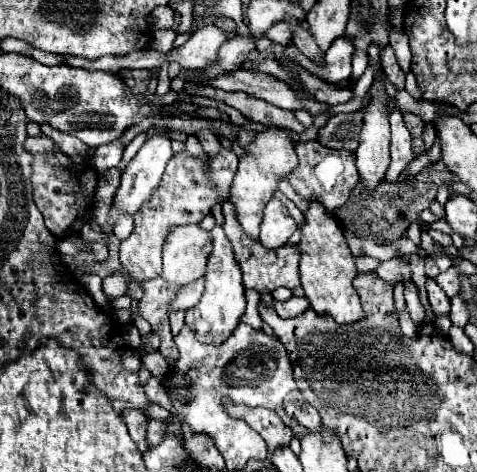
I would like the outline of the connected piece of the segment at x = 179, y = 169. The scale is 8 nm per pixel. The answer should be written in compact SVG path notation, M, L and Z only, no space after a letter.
M223 150L215 158L211 158L211 172L205 174L203 162L199 158L187 154L175 154L165 168L161 178L161 186L153 192L153 198L141 206L135 218L135 228L127 240L121 242L121 264L135 280L151 280L161 274L161 256L165 236L169 234L171 226L187 226L199 224L209 212L215 202L223 202L229 198L229 186L237 172L239 158L231 150Z

